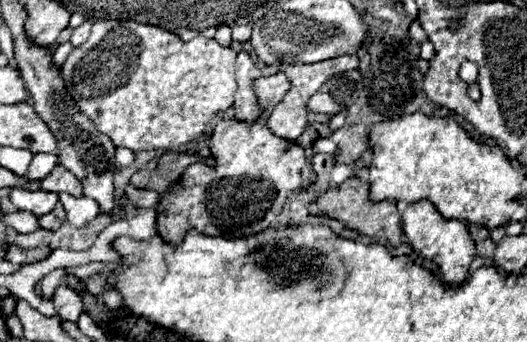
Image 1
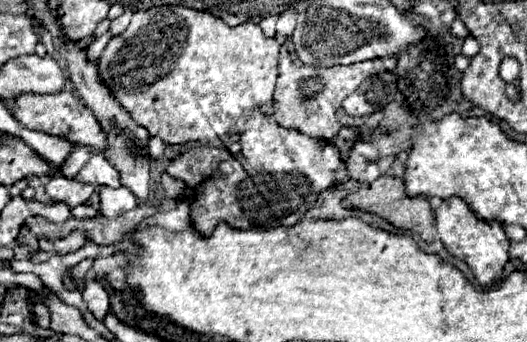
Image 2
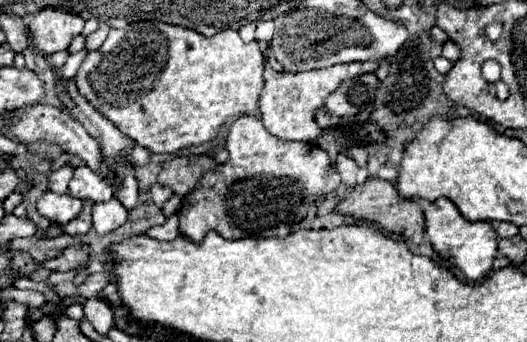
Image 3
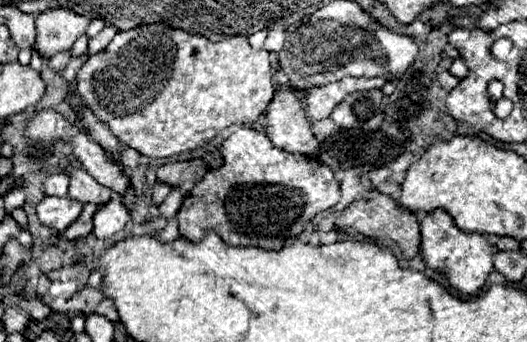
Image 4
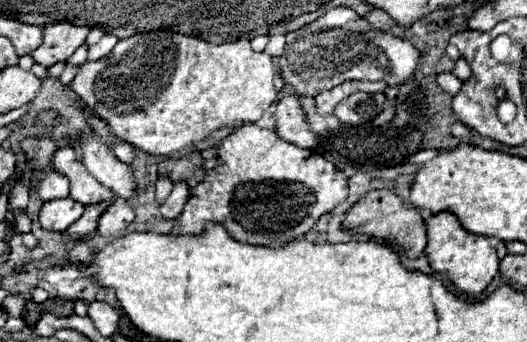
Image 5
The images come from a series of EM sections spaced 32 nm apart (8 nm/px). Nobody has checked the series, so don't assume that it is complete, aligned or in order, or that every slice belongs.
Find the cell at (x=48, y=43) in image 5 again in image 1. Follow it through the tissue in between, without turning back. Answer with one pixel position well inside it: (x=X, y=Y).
(x=43, y=20)

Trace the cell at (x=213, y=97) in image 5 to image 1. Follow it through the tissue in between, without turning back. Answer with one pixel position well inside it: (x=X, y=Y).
(x=151, y=92)

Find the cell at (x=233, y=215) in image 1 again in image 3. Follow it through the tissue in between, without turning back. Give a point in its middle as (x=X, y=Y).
(x=268, y=184)

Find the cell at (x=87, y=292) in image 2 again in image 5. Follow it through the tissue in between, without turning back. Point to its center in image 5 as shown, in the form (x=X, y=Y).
(x=106, y=318)

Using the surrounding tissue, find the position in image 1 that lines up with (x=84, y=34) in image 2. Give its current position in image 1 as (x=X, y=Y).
(x=45, y=44)

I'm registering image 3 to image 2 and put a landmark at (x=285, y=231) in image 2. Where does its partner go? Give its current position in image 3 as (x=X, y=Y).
(x=278, y=240)

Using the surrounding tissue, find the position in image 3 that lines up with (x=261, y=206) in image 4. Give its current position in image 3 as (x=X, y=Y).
(x=261, y=199)

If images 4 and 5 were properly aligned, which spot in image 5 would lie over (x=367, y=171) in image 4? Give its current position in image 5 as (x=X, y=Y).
(x=373, y=170)

